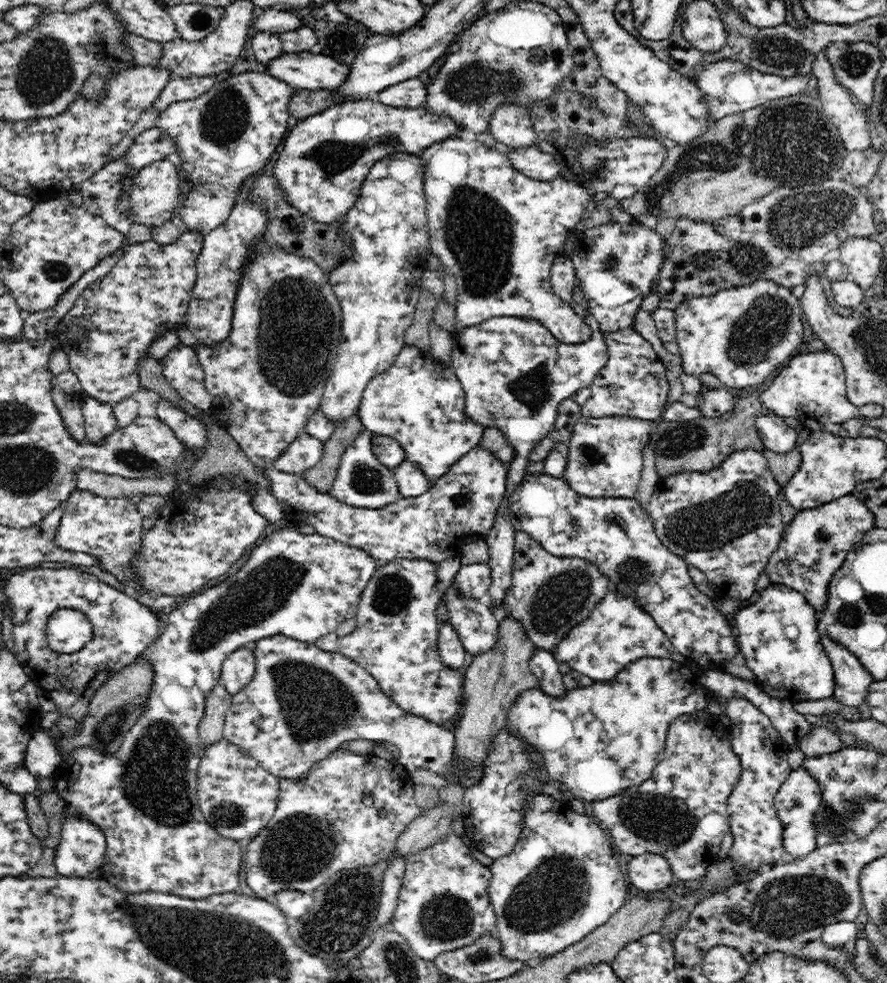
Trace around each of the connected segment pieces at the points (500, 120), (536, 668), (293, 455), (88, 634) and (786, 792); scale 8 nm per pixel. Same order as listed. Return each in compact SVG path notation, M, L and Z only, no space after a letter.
M502 103L493 111L489 120L490 134L498 147L514 150L535 144L535 130L529 112L519 103Z
M536 647L532 658L529 659L530 670L539 679L537 688L542 692L547 692L550 696L557 696L557 698L568 692L558 667L559 663L554 651L543 647Z
M302 432L295 442L290 443L286 450L277 456L272 468L288 474L304 474L320 462L324 446L323 440L308 435L308 432Z
M58 609L47 620L45 633L49 648L59 656L72 656L86 643L92 642L92 623L84 613L74 609Z
M803 765L796 770L791 769L788 778L780 785L778 792L775 796L775 807L777 814L779 815L780 822L783 823L783 847L786 852L787 859L797 860L803 858L807 854L810 854L813 850L816 850L816 812L820 810L821 796L823 793L823 785L819 782L818 778L815 778L810 771L806 770Z

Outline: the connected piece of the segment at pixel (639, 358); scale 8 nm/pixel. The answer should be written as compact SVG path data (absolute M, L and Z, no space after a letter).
M635 326L604 334L609 357L589 383L592 396L582 406L581 415L584 417L634 415L636 419L660 420L670 392L666 365L656 354L652 344L636 332Z

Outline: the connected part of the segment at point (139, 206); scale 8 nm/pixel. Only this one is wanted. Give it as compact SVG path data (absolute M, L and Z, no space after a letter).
M157 159L141 168L133 178L133 187L130 197L130 212L133 222L144 224L148 227L156 227L170 221L174 216L178 196L180 196L180 179L178 179L178 165L174 159Z

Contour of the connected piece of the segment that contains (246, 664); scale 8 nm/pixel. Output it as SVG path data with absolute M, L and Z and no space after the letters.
M241 647L232 651L221 666L220 685L236 695L252 680L255 673L255 653L252 649Z

